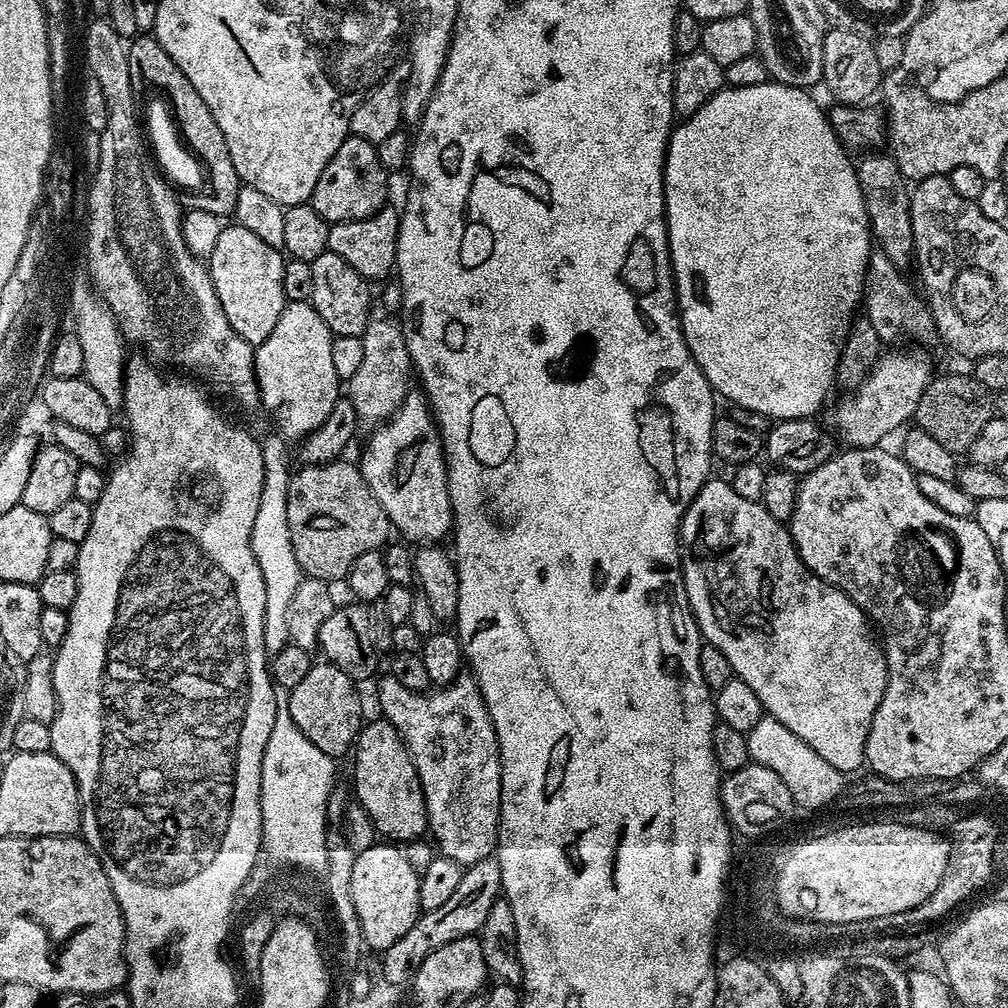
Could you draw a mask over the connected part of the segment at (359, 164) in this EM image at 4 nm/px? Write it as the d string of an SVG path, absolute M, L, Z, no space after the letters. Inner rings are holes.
M350 134L342 146L334 150L334 158L326 162L326 170L322 170L322 175L314 186L310 203L313 210L328 221L329 225L370 218L370 214L385 207L387 200L384 199L388 196L390 176L379 161L376 147L377 145Z

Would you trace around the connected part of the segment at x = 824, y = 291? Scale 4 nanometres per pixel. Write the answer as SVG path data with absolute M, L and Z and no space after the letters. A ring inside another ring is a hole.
M775 82L746 88L725 87L717 96L711 96L705 107L680 122L684 124L677 123L673 127L672 135L668 137L668 155L664 157L664 217L668 220L668 254L673 259L676 303L680 307L680 325L690 354L712 385L713 393L733 400L731 403L737 408L749 408L773 421L812 418L817 415L816 411L819 413L825 407L824 395L833 391L840 351L862 304L864 269L874 251L866 202L856 173L857 165L848 157L851 155L840 143L840 137L834 134L825 109L820 109L808 96L811 95L805 89Z

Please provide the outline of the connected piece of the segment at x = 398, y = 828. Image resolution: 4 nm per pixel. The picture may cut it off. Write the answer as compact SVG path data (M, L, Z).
M377 718L377 720L372 720L363 725L360 730L359 736L356 738L356 743L354 745L354 753L356 752L356 794L354 790L355 799L363 806L366 810L366 814L370 814L372 819L372 825L376 827L377 833L381 837L387 838L392 842L400 842L396 840L416 840L420 835L425 835L426 829L428 828L428 807L424 801L424 791L420 785L420 776L416 773L416 767L412 761L412 756L408 752L408 747L404 745L404 740L400 737L400 731L390 723L389 720L383 718Z

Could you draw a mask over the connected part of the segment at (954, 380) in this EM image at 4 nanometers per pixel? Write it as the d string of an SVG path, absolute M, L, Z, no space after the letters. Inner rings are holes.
M972 374L966 376L940 376L928 381L926 390L916 407L915 427L926 430L941 446L954 454L967 453L968 447L982 434L982 426L994 415L994 396Z

